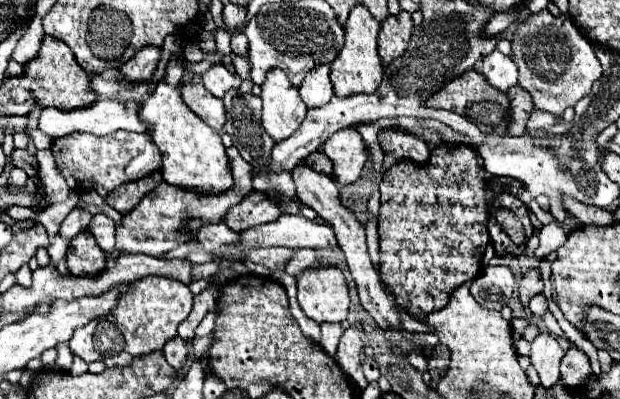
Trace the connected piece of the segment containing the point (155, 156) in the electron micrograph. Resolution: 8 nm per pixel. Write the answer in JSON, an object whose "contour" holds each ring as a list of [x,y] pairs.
{"contour":[[[118,130],[108,136],[74,132],[54,140],[52,154],[68,186],[76,192],[94,188],[94,186],[104,186],[110,192],[126,182],[146,178],[162,168],[162,154],[158,152],[158,146],[154,144],[154,140],[150,140],[150,134],[136,134],[126,130]]]}

